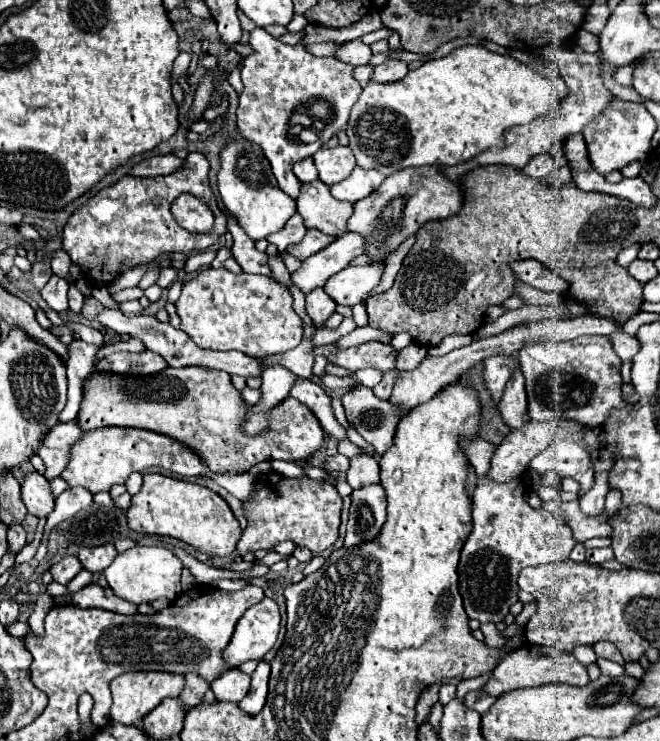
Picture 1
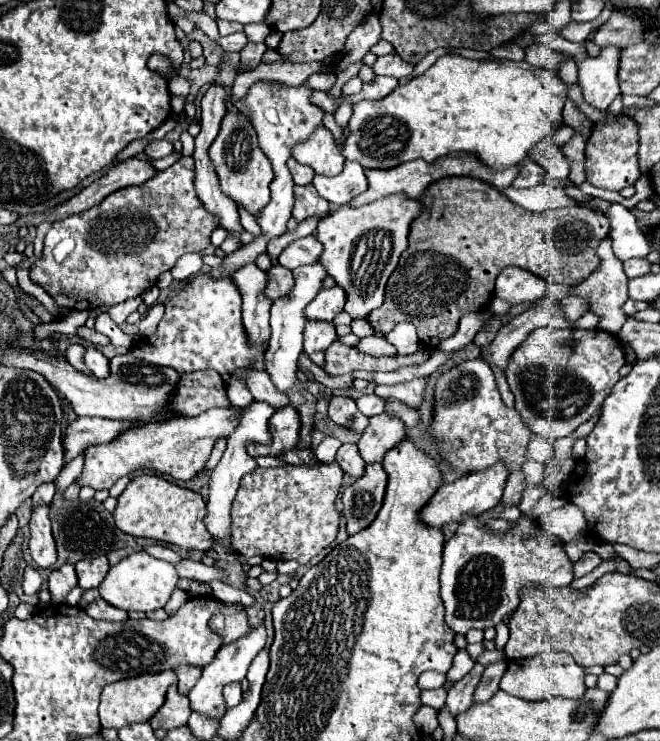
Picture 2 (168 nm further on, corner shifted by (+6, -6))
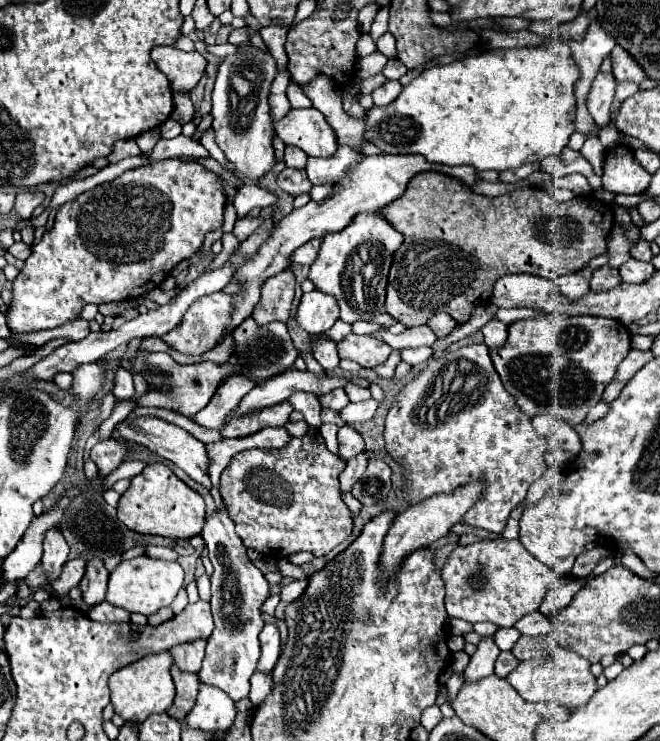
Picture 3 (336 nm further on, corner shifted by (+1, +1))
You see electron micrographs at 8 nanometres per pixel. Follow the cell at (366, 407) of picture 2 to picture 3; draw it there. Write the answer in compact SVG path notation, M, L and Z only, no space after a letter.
M371 397L371 399L361 401L361 403L349 403L349 407L345 407L339 415L345 423L365 423L365 421L373 419L377 407L379 407L377 399Z

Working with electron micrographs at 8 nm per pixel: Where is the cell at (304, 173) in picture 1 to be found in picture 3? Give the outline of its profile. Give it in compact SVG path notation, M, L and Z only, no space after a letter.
M285 147L285 163L293 169L305 169L307 167L307 153L297 147Z

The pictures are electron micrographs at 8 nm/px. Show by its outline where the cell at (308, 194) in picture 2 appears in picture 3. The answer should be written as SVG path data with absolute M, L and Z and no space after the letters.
M283 169L283 171L279 173L277 185L279 185L285 193L289 193L289 195L293 195L293 197L297 197L297 195L301 195L301 193L309 193L309 191L313 189L313 183L309 183L307 173L305 173L305 171L293 171L293 169Z

